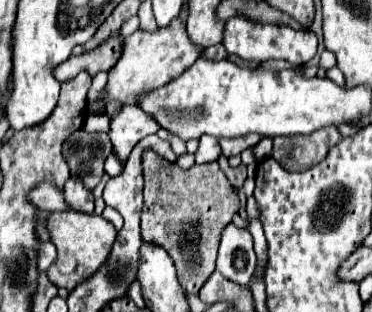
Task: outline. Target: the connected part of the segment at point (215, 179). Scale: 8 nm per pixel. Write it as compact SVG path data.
M152 149L144 151L142 163L144 163L144 179L146 179L144 209L142 209L142 241L166 249L166 253L172 257L176 265L180 285L186 289L186 293L196 295L216 267L216 251L220 245L220 233L224 225L230 225L234 213L240 211L238 195L234 193L234 187L230 185L218 163L194 165L192 169L184 171L178 165L168 165L168 161L162 159L158 153L154 153Z

